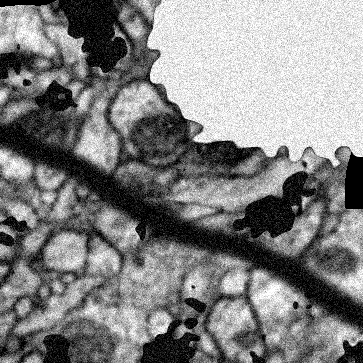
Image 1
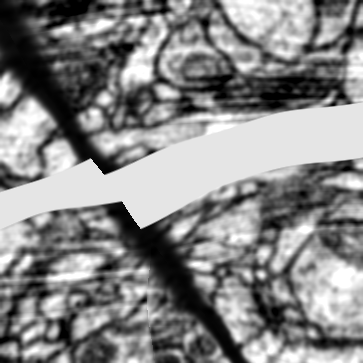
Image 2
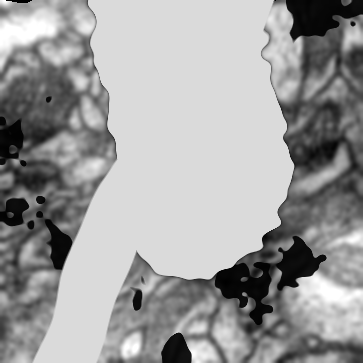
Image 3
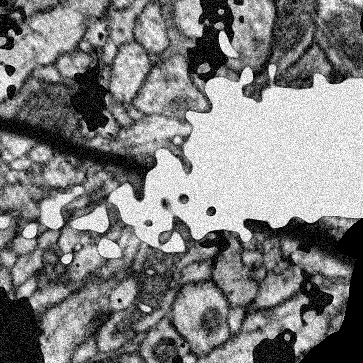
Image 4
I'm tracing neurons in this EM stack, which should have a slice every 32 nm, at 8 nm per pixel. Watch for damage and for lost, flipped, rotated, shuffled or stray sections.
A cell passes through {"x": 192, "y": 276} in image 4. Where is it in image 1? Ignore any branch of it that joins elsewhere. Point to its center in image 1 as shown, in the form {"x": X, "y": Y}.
{"x": 234, "y": 282}

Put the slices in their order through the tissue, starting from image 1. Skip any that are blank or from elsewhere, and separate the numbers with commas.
1, 2, 3, 4

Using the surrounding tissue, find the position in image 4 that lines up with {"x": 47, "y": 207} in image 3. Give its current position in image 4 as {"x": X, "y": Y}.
{"x": 88, "y": 181}

